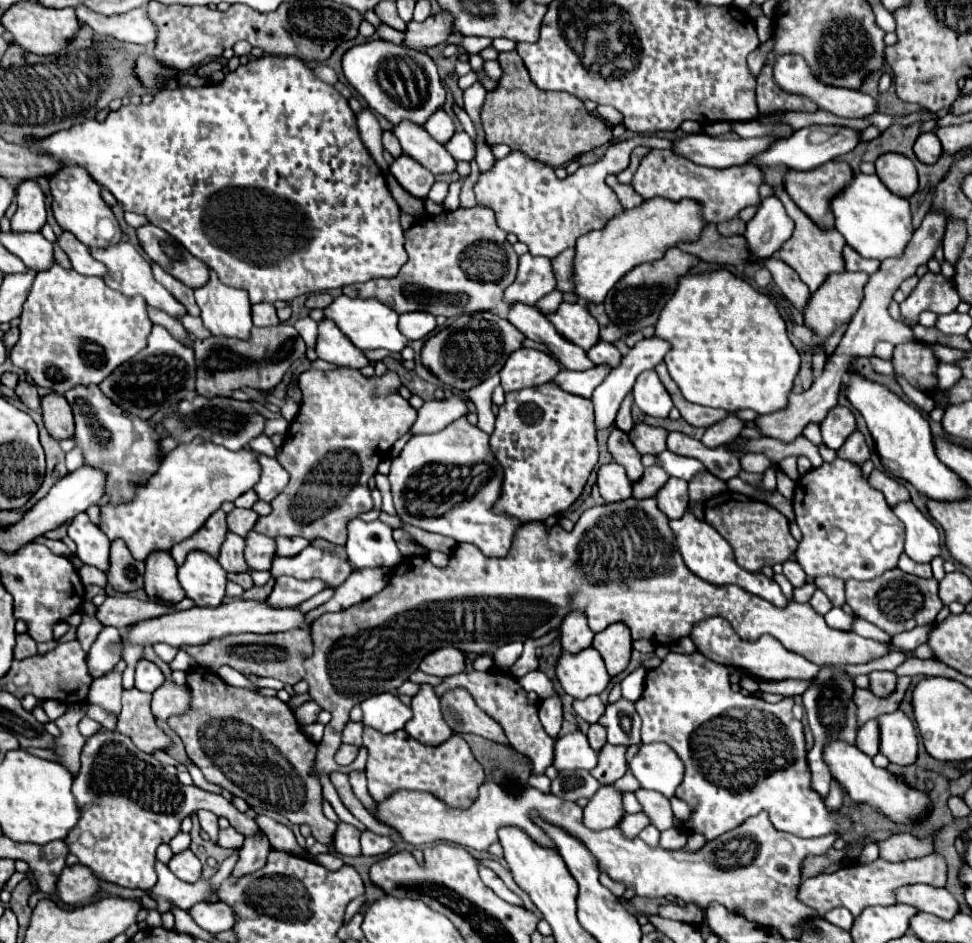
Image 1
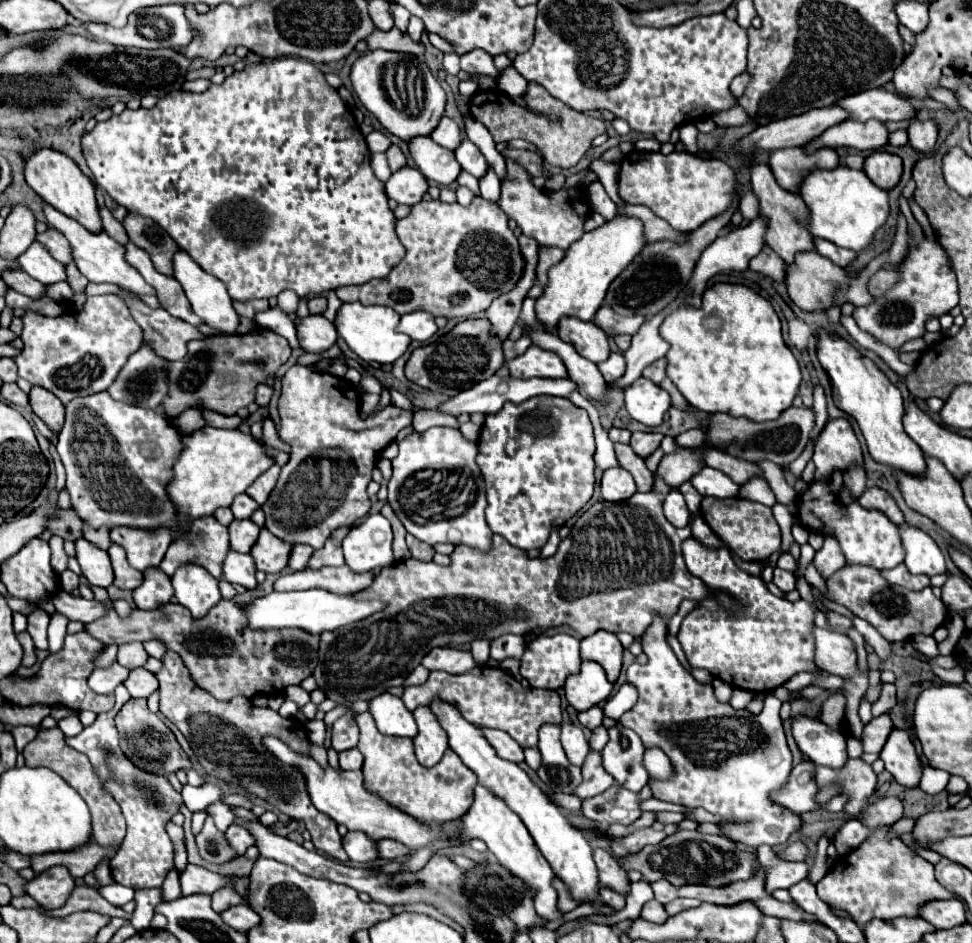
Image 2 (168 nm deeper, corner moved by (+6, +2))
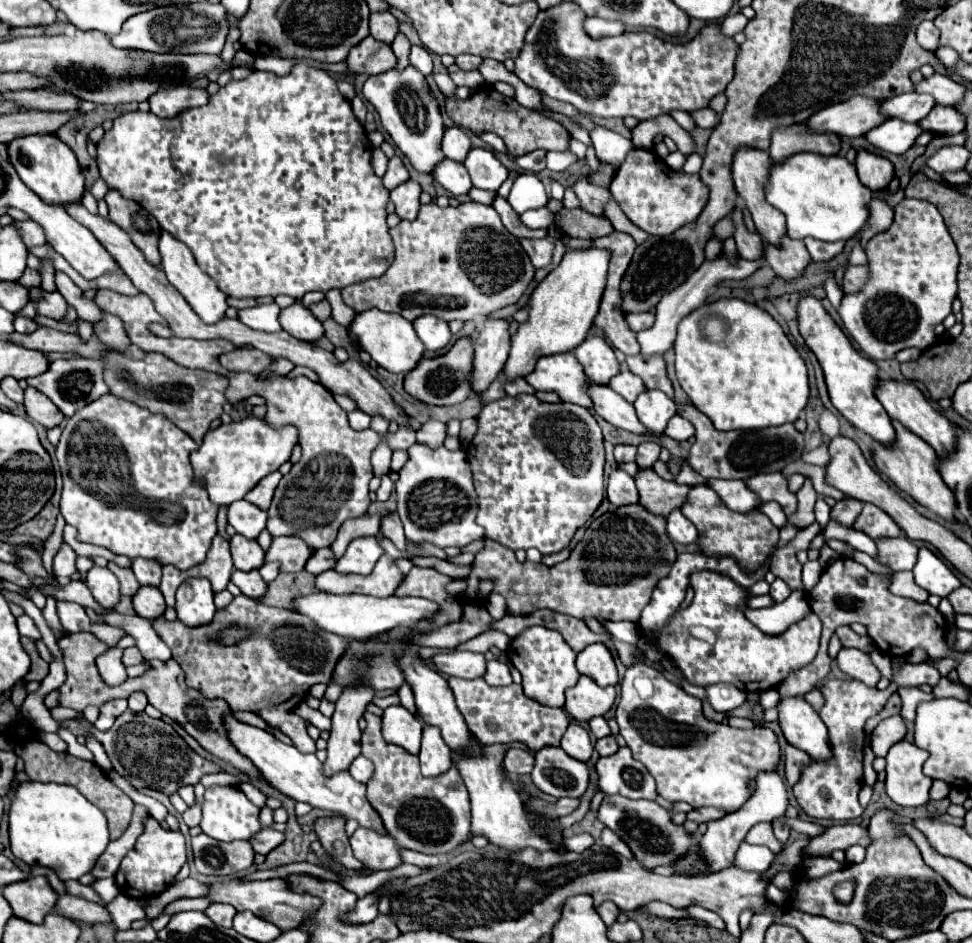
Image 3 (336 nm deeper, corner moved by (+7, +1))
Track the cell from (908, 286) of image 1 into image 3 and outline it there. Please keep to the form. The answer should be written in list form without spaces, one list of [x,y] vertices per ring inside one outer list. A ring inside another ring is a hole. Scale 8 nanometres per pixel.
[[[848,267],[844,275],[844,293],[858,293],[868,281],[868,267]]]

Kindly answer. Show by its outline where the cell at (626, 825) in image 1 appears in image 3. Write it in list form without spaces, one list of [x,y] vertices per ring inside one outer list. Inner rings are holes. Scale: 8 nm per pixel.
[[[692,809],[690,813],[686,813],[686,819],[692,819],[696,823],[704,823],[704,821],[710,821],[710,819],[720,819],[724,817],[724,813],[718,813],[718,809]]]

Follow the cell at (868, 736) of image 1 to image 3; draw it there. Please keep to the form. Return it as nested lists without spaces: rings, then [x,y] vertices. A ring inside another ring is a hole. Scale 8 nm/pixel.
[[[900,715],[888,717],[888,719],[884,719],[884,721],[872,731],[870,747],[872,747],[872,751],[874,751],[876,757],[886,757],[890,745],[902,741],[904,735],[906,735],[904,719],[902,719]]]

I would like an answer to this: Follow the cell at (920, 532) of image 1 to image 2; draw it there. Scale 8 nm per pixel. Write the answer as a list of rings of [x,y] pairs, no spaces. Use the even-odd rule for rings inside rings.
[[[899,526],[899,532],[907,552],[905,566],[911,574],[925,574],[931,578],[935,574],[947,572],[943,552],[929,534],[913,526]]]

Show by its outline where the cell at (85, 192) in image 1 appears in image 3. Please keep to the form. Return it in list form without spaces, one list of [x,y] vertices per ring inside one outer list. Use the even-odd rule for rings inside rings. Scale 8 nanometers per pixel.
[[[56,135],[18,137],[12,143],[8,143],[8,155],[24,185],[30,187],[38,197],[42,197],[42,201],[48,201],[60,207],[82,201],[82,195],[86,191],[82,169],[72,149],[66,143],[62,143]]]

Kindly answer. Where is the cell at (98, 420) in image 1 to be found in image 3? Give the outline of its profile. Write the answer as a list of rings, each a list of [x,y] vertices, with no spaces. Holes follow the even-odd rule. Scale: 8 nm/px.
[[[112,393],[88,403],[66,421],[60,443],[56,445],[64,479],[60,511],[66,523],[76,527],[80,541],[108,547],[130,559],[158,559],[160,565],[172,563],[178,569],[202,563],[216,535],[218,507],[208,499],[204,487],[194,481],[190,453],[196,447],[196,441],[164,415],[154,415],[136,403],[112,397]]]

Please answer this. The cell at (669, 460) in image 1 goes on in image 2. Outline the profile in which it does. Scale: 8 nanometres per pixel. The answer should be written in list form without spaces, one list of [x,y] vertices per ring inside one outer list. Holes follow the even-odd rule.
[[[707,466],[697,476],[693,476],[691,484],[697,488],[701,496],[715,496],[715,498],[737,498],[741,488],[727,474]]]

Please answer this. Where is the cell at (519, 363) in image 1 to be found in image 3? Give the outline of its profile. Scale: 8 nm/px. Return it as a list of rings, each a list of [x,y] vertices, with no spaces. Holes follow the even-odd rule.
[[[572,353],[546,355],[538,359],[534,371],[528,373],[524,379],[536,391],[554,391],[560,395],[562,401],[576,403],[586,409],[592,407],[592,399],[584,389],[584,369]]]

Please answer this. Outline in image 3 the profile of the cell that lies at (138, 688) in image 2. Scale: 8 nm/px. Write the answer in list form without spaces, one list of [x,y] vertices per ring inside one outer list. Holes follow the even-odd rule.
[[[132,693],[132,695],[128,697],[128,705],[130,705],[130,711],[140,713],[140,711],[144,711],[144,707],[148,705],[148,701],[146,701],[144,693]]]

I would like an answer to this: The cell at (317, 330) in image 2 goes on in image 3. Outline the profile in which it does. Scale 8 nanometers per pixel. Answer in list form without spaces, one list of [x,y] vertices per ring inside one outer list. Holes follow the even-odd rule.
[[[294,303],[280,311],[280,323],[284,331],[288,331],[292,337],[302,341],[318,341],[324,335],[322,323],[312,317],[312,313],[302,307],[302,303]]]

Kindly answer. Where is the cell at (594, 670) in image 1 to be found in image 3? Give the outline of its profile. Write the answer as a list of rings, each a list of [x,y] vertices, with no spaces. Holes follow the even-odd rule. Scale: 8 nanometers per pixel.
[[[580,675],[576,687],[570,687],[566,691],[566,705],[564,709],[576,719],[576,721],[590,721],[596,715],[604,715],[616,699],[614,687],[600,687],[592,677]]]

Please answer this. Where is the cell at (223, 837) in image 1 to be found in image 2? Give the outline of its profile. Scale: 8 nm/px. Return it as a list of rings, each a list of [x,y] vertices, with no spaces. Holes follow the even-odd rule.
[[[233,824],[233,828],[229,828],[229,832],[225,834],[229,844],[233,844],[233,848],[237,848],[237,852],[245,852],[249,846],[255,846],[255,836],[241,824]]]

